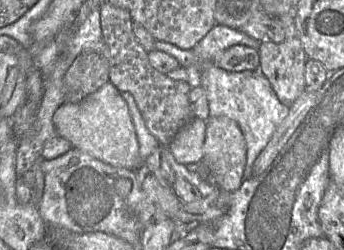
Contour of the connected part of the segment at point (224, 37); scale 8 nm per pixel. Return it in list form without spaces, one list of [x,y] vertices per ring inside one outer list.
[[[217,23],[193,51],[200,60],[214,63],[222,52],[237,45],[259,49],[261,42],[240,30]]]

